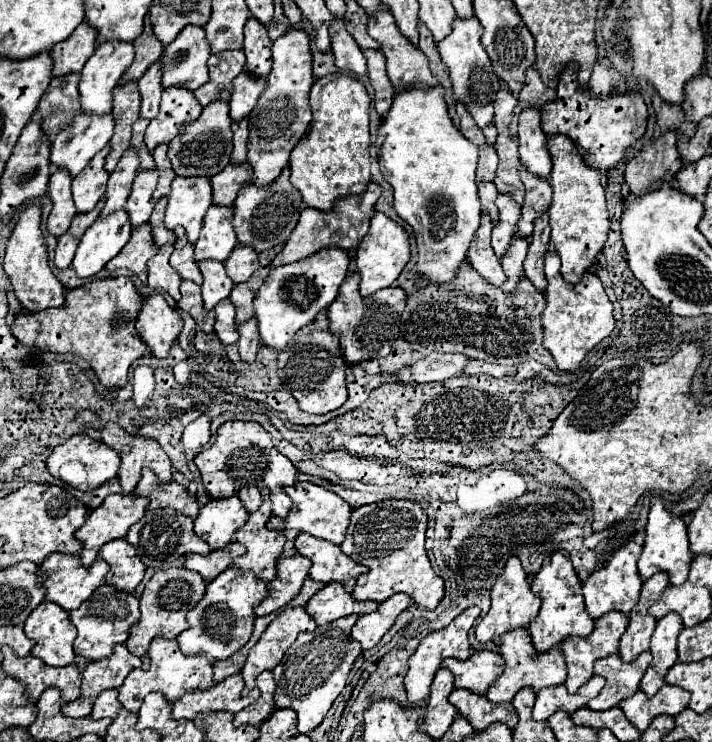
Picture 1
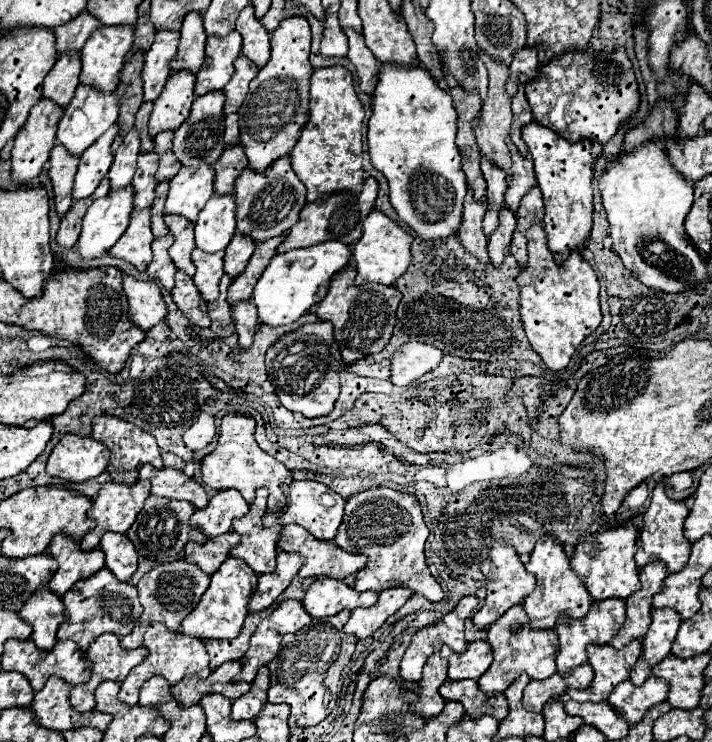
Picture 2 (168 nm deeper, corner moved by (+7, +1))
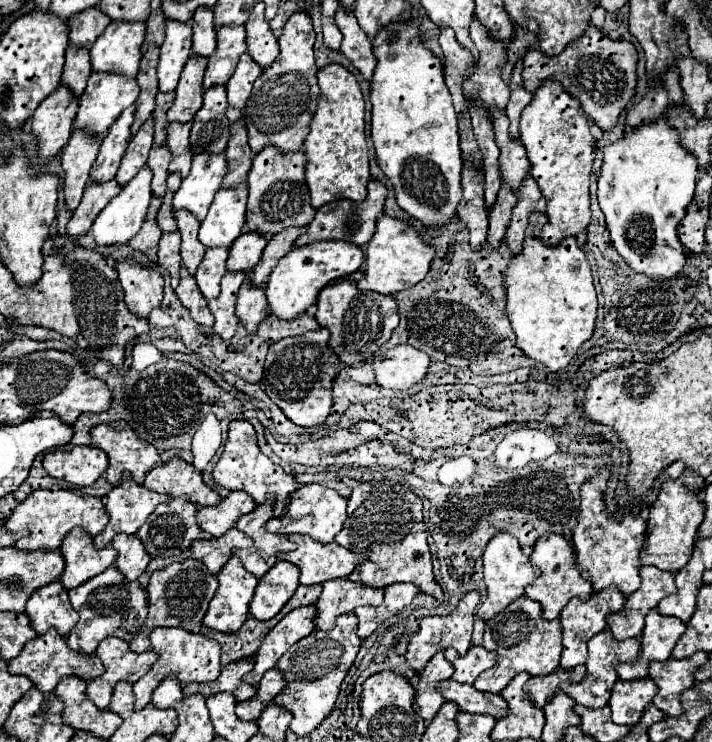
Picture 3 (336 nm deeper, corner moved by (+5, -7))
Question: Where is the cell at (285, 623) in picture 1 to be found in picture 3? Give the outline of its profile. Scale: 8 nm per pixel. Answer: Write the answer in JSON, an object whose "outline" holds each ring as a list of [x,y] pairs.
{"outline":[[[302,606],[286,614],[264,638],[260,650],[256,652],[254,670],[244,676],[248,684],[258,684],[266,670],[274,668],[276,662],[282,658],[282,654],[296,644],[298,640],[306,638],[314,630],[314,618],[316,618],[314,606]]]}

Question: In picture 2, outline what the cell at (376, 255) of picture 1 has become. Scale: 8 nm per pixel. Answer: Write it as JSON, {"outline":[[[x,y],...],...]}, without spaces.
{"outline":[[[372,210],[370,216],[364,220],[364,234],[362,238],[354,244],[352,258],[356,262],[356,282],[376,282],[390,286],[394,284],[408,268],[410,264],[410,246],[412,246],[412,236],[406,234],[396,222],[392,222],[388,216],[384,216],[380,210]]]}

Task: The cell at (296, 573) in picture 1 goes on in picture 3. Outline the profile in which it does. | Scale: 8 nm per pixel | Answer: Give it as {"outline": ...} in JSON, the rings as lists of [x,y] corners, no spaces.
{"outline":[[[276,562],[258,582],[254,592],[254,600],[250,604],[250,614],[256,620],[270,620],[274,618],[282,606],[292,598],[298,582],[300,572],[290,562]]]}

